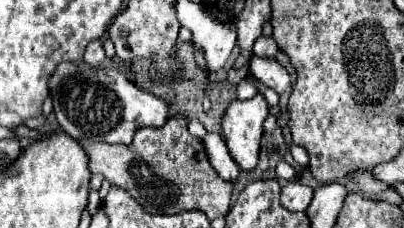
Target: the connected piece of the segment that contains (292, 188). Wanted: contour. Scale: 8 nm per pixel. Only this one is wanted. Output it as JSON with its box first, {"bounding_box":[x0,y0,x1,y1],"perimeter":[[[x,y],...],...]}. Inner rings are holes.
{"bounding_box":[282,180,314,212],"perimeter":[[[290,180],[284,188],[282,188],[282,206],[290,212],[300,212],[300,210],[306,210],[310,206],[314,198],[314,190],[310,186],[304,186],[300,182],[294,182]]]}

